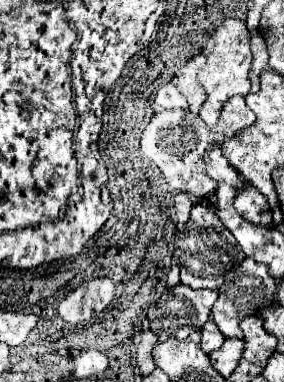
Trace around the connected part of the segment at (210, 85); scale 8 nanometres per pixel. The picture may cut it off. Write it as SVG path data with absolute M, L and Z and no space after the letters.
M228 18L222 22L222 26L218 26L214 30L214 34L208 38L206 46L204 46L204 56L206 56L206 66L202 68L202 86L208 94L206 104L200 110L202 120L208 126L214 126L218 122L222 104L230 98L230 96L246 96L250 92L250 80L248 80L248 70L250 70L250 62L252 62L252 54L250 54L250 32L246 28L246 24L238 18Z

